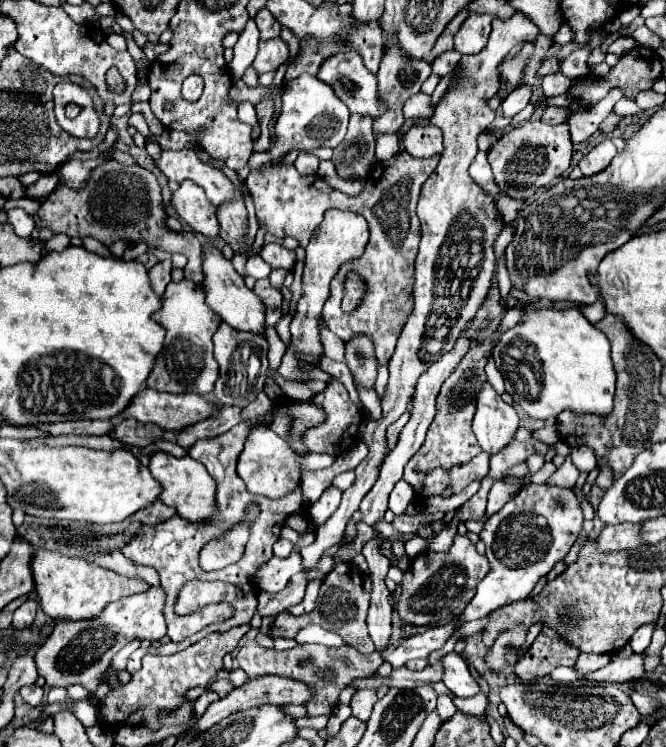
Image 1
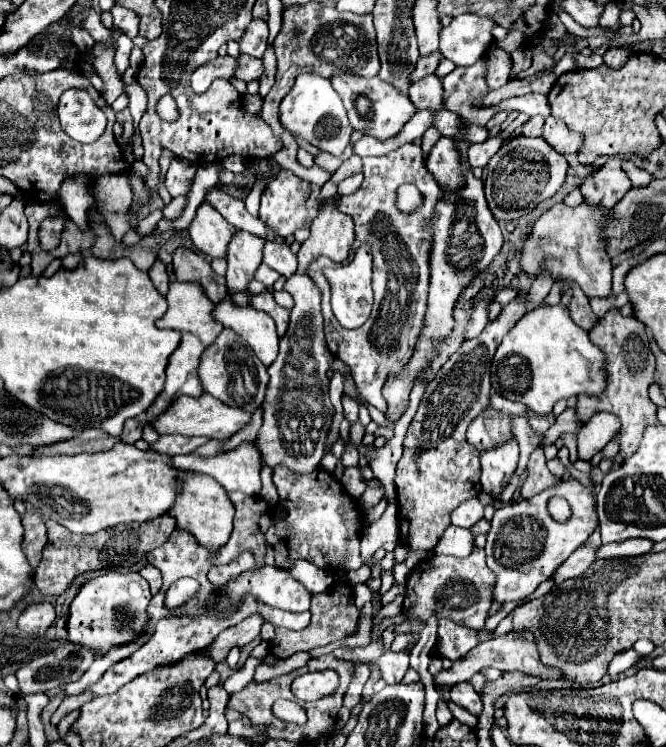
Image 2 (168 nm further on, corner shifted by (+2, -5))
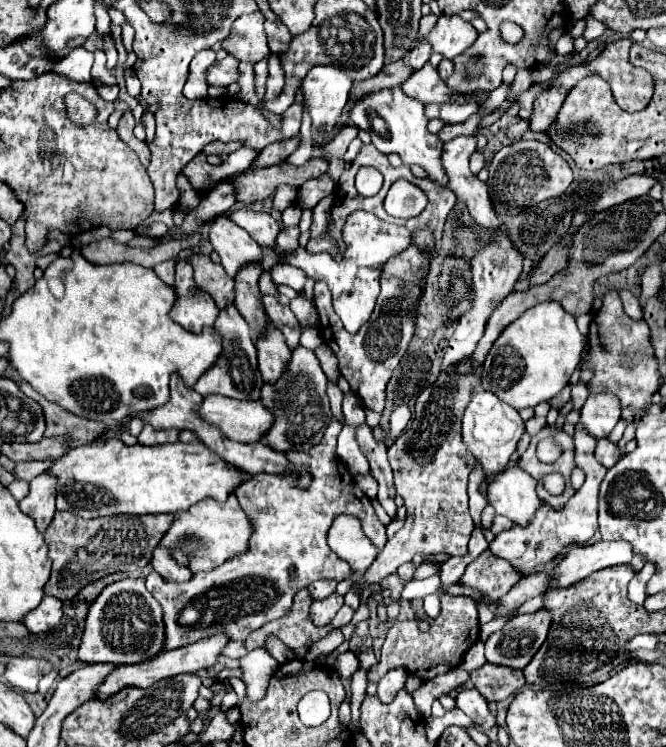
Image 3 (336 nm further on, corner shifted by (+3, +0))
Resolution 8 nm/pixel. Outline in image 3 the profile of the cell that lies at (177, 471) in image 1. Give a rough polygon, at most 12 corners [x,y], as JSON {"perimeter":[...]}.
{"perimeter":[[236,494],[174,514],[160,544],[192,572],[244,552]]}

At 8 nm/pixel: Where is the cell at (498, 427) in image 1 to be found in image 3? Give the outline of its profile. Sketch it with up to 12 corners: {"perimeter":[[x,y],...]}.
{"perimeter":[[520,464],[488,484],[496,514],[526,526],[540,504]]}

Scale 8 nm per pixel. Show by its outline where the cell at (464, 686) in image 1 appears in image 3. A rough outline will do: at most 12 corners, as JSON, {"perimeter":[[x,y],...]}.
{"perimeter":[[464,688],[456,706],[476,726],[490,730],[496,718],[476,688]]}

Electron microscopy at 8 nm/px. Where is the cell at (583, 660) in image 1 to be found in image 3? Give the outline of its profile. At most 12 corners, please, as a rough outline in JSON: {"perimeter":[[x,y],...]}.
{"perimeter":[[522,614],[486,640],[486,660],[526,668],[550,614]]}

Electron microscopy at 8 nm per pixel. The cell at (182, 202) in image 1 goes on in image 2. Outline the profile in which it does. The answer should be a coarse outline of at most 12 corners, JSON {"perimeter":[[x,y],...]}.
{"perimeter":[[207,203],[189,225],[195,247],[205,255],[227,257],[237,229]]}

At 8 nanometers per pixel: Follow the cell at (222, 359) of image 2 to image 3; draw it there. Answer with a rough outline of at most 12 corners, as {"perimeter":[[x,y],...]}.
{"perimeter":[[234,304],[214,328],[222,352],[198,378],[200,396],[260,400],[250,326]]}

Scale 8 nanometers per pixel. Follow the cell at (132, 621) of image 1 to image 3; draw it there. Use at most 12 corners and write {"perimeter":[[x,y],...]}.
{"perimeter":[[12,658],[4,678],[12,688],[36,692],[40,674],[26,660]]}

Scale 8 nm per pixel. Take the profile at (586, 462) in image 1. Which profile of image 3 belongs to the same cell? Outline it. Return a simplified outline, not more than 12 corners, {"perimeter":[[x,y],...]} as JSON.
{"perimeter":[[590,396],[580,424],[606,438],[620,420],[616,396]]}

